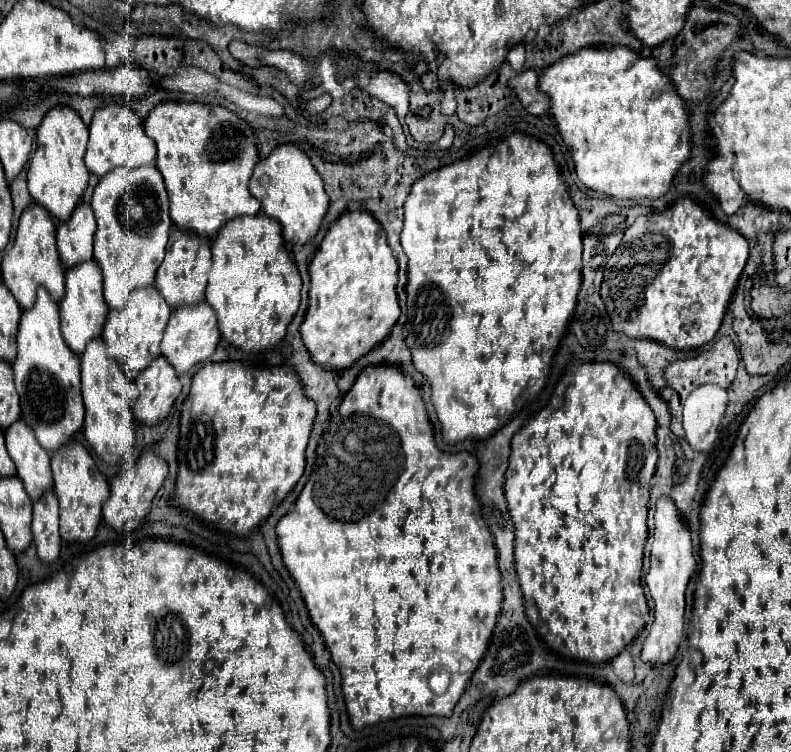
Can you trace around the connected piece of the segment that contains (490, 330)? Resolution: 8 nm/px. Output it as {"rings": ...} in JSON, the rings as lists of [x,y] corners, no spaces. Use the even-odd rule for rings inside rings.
{"rings":[[[514,133],[502,139],[496,147],[485,146],[472,152],[460,161],[438,167],[424,177],[420,177],[404,203],[404,229],[400,235],[402,249],[408,257],[408,285],[406,285],[406,343],[412,351],[412,361],[420,373],[424,373],[432,387],[432,403],[436,407],[438,421],[442,425],[442,435],[446,443],[458,443],[462,439],[488,439],[510,417],[522,409],[522,405],[536,397],[546,377],[550,375],[552,355],[568,327],[568,321],[576,307],[576,295],[582,281],[582,231],[578,221],[578,211],[570,199],[568,187],[560,175],[554,161],[552,149],[530,135]]]}

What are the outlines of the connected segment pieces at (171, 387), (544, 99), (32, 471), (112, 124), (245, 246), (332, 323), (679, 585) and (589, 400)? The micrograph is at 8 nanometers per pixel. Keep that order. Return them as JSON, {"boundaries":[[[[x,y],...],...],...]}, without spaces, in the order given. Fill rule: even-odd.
{"boundaries":[[[[158,355],[144,371],[140,371],[134,383],[140,395],[132,411],[134,417],[144,425],[156,425],[162,421],[182,391],[176,371],[162,355]]],[[[534,67],[518,73],[516,77],[510,79],[510,87],[516,91],[518,99],[522,101],[522,105],[526,107],[528,113],[532,115],[548,115],[550,111],[550,97],[540,91],[540,83],[538,83],[540,75],[536,73]]],[[[18,419],[4,431],[6,447],[16,463],[18,477],[24,483],[26,493],[32,501],[36,501],[42,493],[52,487],[52,473],[50,473],[50,455],[44,451],[28,423]]],[[[110,103],[106,107],[96,109],[88,129],[90,129],[90,141],[86,151],[86,167],[98,177],[106,175],[116,167],[142,167],[152,165],[156,161],[156,145],[144,133],[142,119],[124,105]]],[[[266,215],[240,217],[226,223],[212,241],[212,269],[206,301],[216,311],[220,333],[244,351],[274,347],[286,333],[300,305],[302,279],[280,235],[280,223]]],[[[344,213],[328,229],[310,267],[310,305],[300,327],[314,363],[342,371],[374,349],[400,315],[396,283],[398,263],[378,219],[370,213]]],[[[660,495],[656,501],[656,511],[654,511],[654,541],[652,541],[652,551],[650,551],[650,571],[646,575],[646,585],[650,589],[650,597],[654,601],[654,625],[650,629],[650,635],[644,641],[642,647],[642,659],[654,665],[670,661],[684,635],[684,593],[686,585],[696,569],[694,561],[694,551],[692,551],[692,539],[690,539],[690,529],[682,515],[676,511],[676,505],[672,499]]],[[[572,359],[564,375],[560,377],[558,385],[554,387],[554,395],[550,403],[546,405],[546,409],[538,411],[512,437],[512,453],[510,453],[510,463],[506,471],[504,491],[506,491],[510,515],[516,525],[516,545],[514,545],[516,571],[518,571],[520,587],[524,593],[526,613],[528,613],[530,623],[538,629],[544,641],[560,655],[590,661],[590,663],[610,661],[628,643],[632,643],[638,629],[646,625],[649,608],[640,577],[642,577],[642,555],[644,555],[644,545],[648,537],[646,517],[648,517],[648,501],[650,501],[650,481],[656,471],[656,459],[658,459],[654,425],[656,425],[656,419],[652,415],[652,409],[648,407],[648,403],[644,403],[644,397],[640,395],[640,391],[636,391],[636,385],[632,383],[632,379],[628,379],[614,363],[576,363]]]]}

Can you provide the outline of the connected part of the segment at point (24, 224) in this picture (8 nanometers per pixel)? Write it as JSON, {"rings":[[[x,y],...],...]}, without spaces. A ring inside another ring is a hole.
{"rings":[[[38,203],[30,205],[20,217],[14,247],[4,255],[2,261],[2,281],[24,309],[34,305],[36,289],[40,285],[48,287],[54,301],[60,301],[64,295],[64,265],[56,249],[56,223],[54,217]]]}

